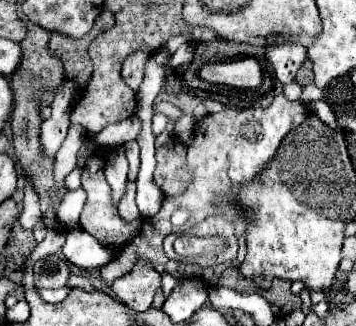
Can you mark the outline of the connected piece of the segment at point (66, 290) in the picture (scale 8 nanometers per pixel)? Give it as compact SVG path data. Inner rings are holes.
M60 287L60 289L38 289L38 295L42 297L42 301L48 303L60 303L70 295L72 287Z

